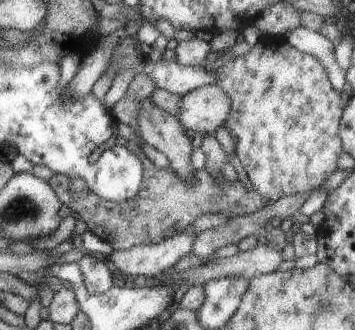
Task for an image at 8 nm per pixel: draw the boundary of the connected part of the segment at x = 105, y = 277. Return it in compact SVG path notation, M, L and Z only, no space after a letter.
M90 254L77 261L83 277L84 287L90 295L98 295L108 291L112 284L112 267L109 262L96 254Z

